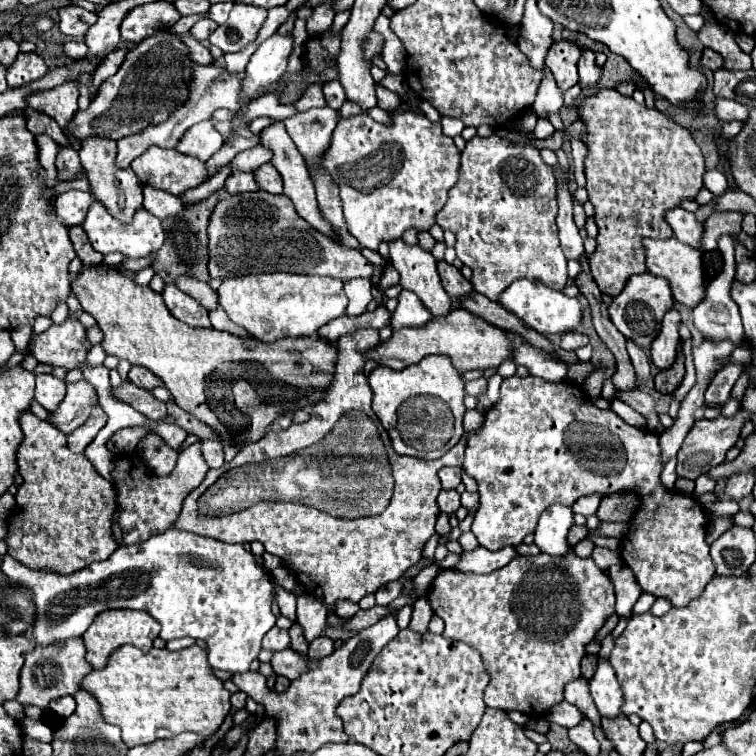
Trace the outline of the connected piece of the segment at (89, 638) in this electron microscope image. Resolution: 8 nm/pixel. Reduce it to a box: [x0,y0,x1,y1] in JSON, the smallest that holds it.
[82,610,160,670]

